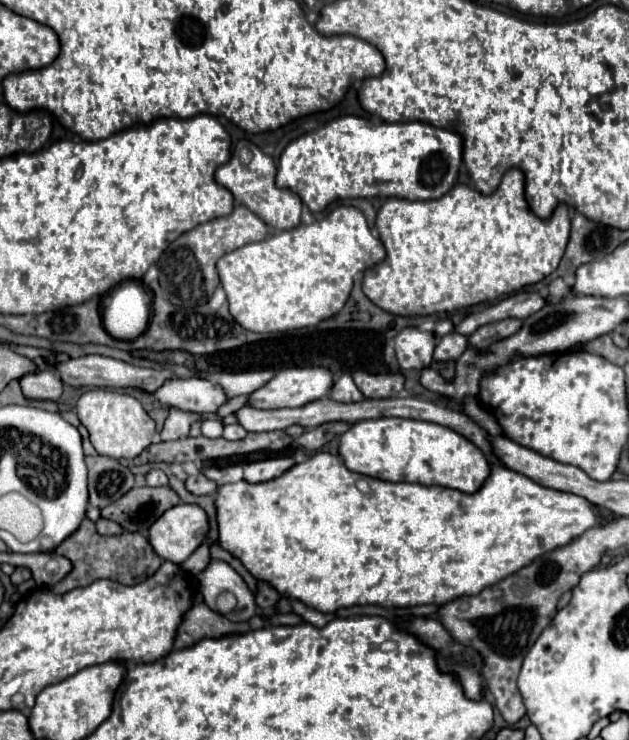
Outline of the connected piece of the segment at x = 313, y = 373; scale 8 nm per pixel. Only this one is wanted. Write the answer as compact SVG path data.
M295 367L277 371L271 381L249 393L249 407L281 409L301 407L329 393L333 375L323 367Z

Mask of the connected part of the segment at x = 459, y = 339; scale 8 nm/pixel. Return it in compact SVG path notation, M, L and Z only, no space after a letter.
M449 333L449 335L445 335L445 337L439 341L439 345L435 347L433 361L435 361L435 363L453 361L453 359L457 359L465 349L467 349L467 337L465 337L465 335L459 335L459 333Z

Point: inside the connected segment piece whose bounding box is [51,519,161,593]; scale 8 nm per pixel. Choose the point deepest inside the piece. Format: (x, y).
(128, 558)

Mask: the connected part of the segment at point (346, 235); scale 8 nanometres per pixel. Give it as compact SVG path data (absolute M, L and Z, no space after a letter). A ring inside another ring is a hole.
M339 205L333 211L329 211L323 219L311 225L301 223L295 229L275 233L269 239L249 243L223 255L217 261L217 271L221 277L221 285L227 293L229 311L243 329L253 333L281 333L303 327L315 327L317 323L337 315L349 299L355 275L381 263L385 255L387 253L383 243L373 235L363 213L355 207Z

